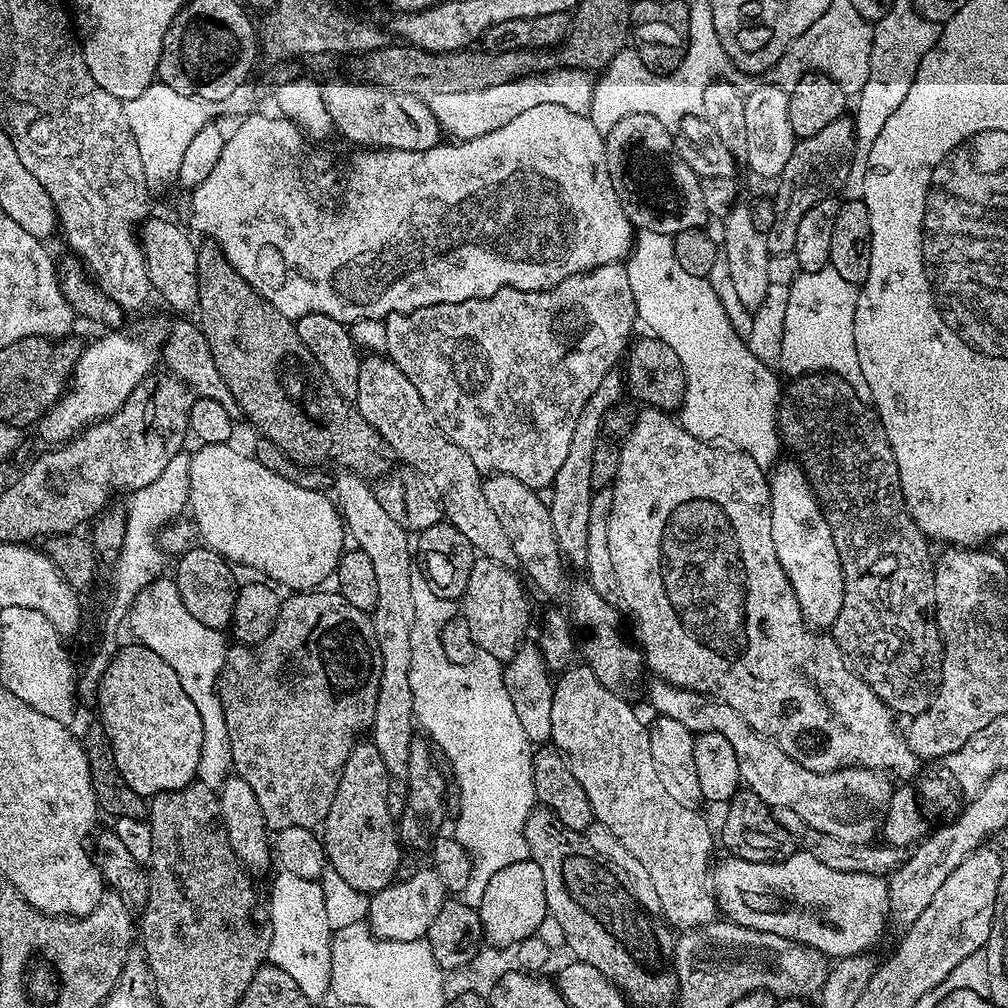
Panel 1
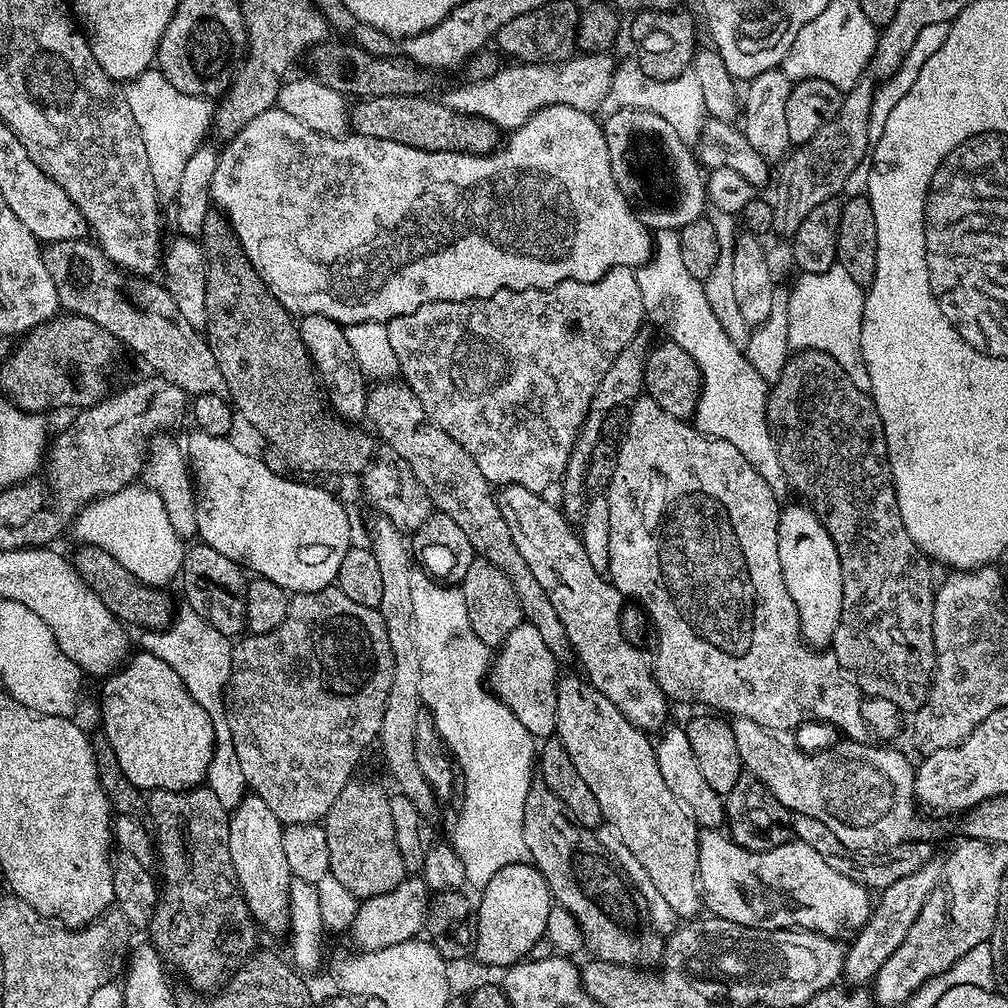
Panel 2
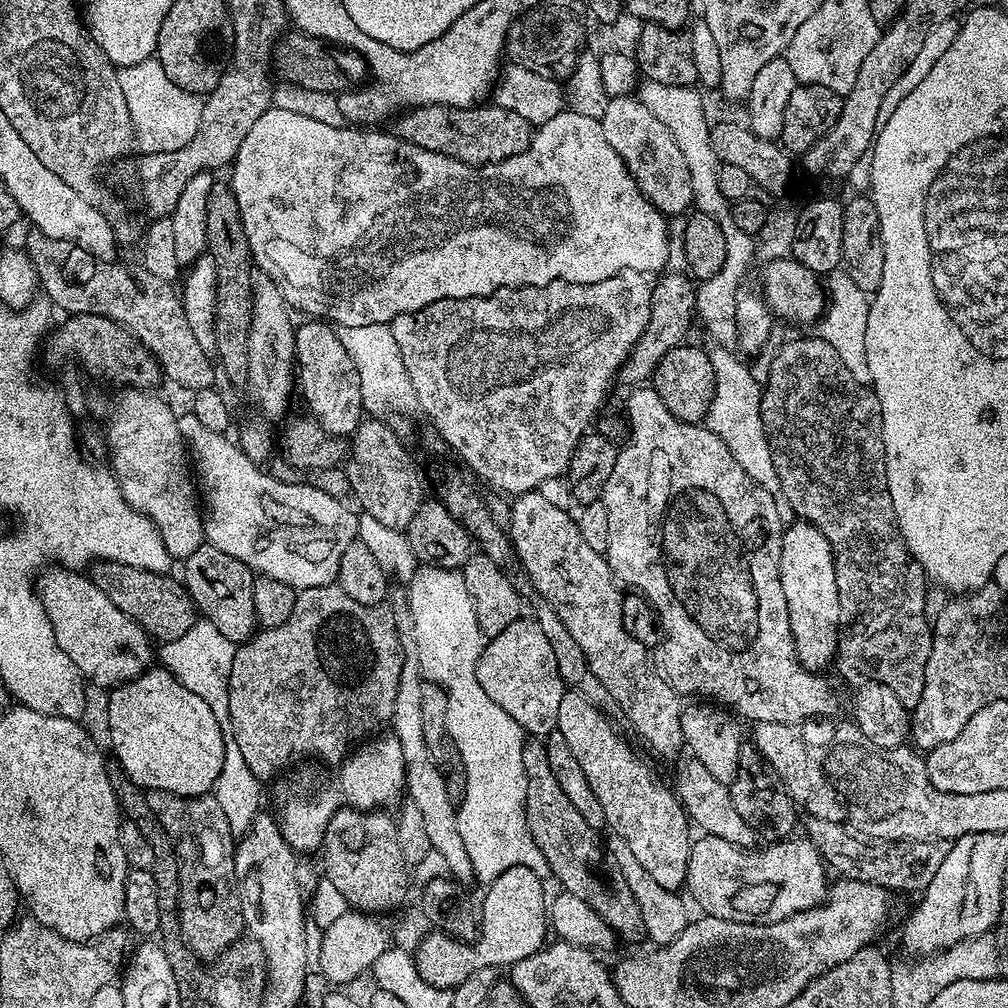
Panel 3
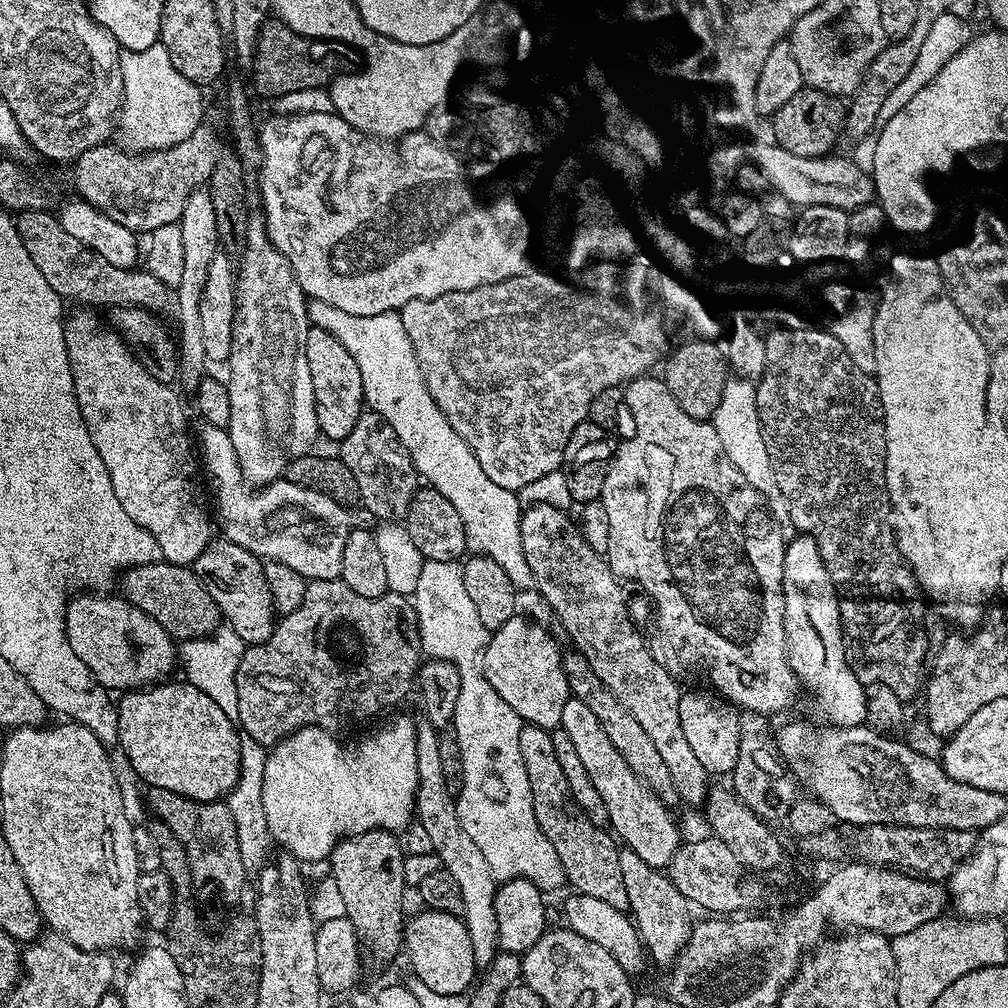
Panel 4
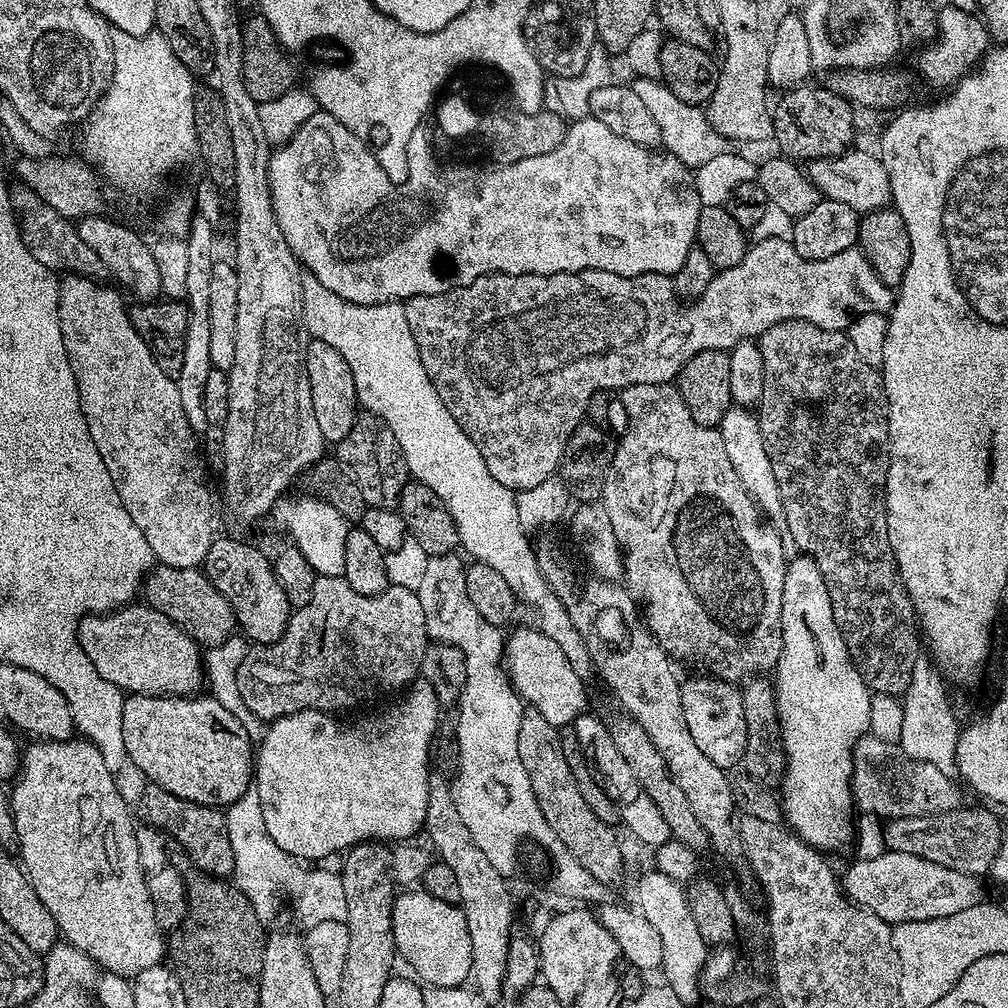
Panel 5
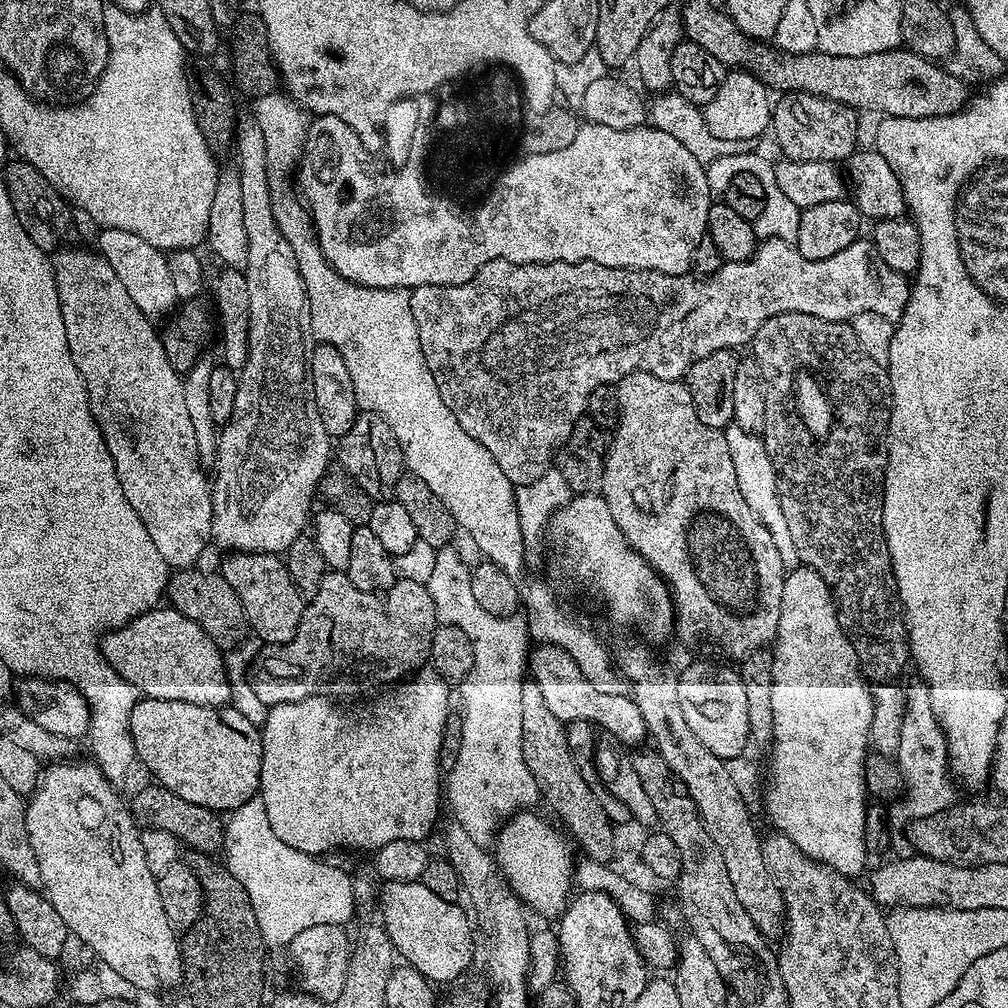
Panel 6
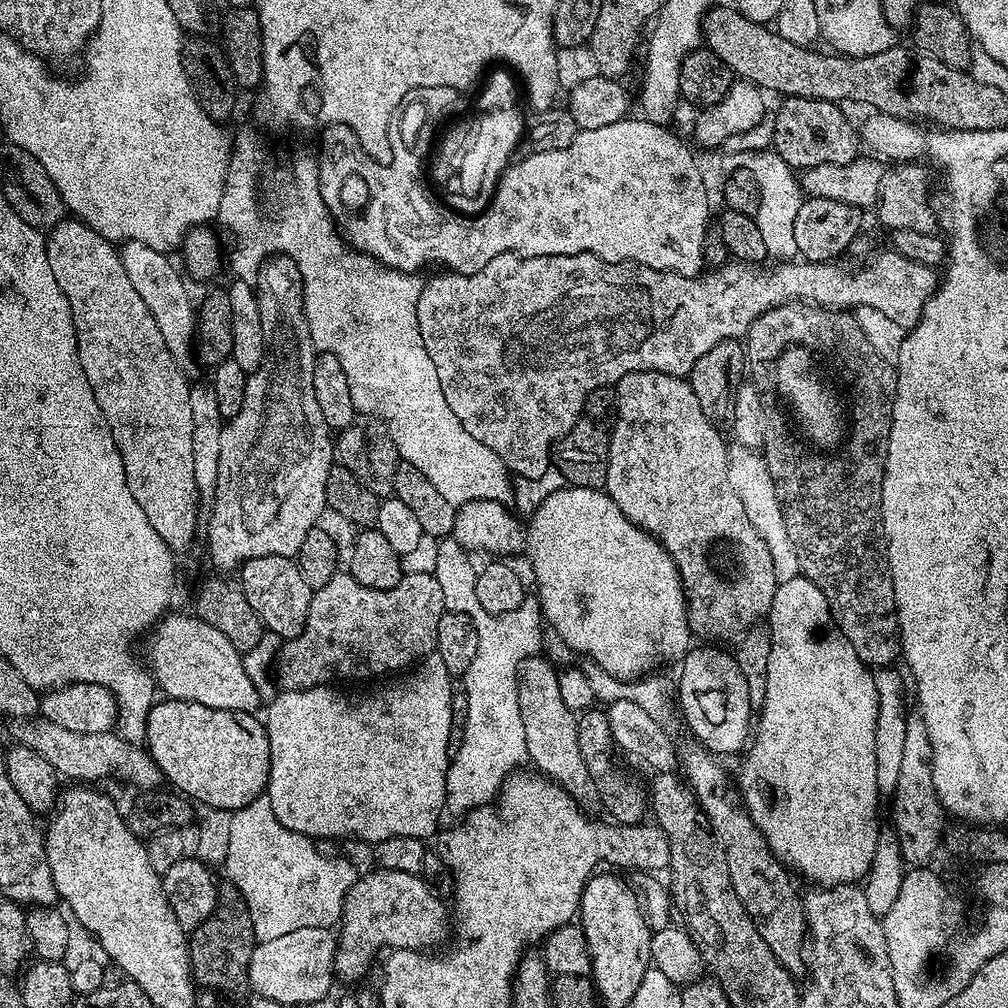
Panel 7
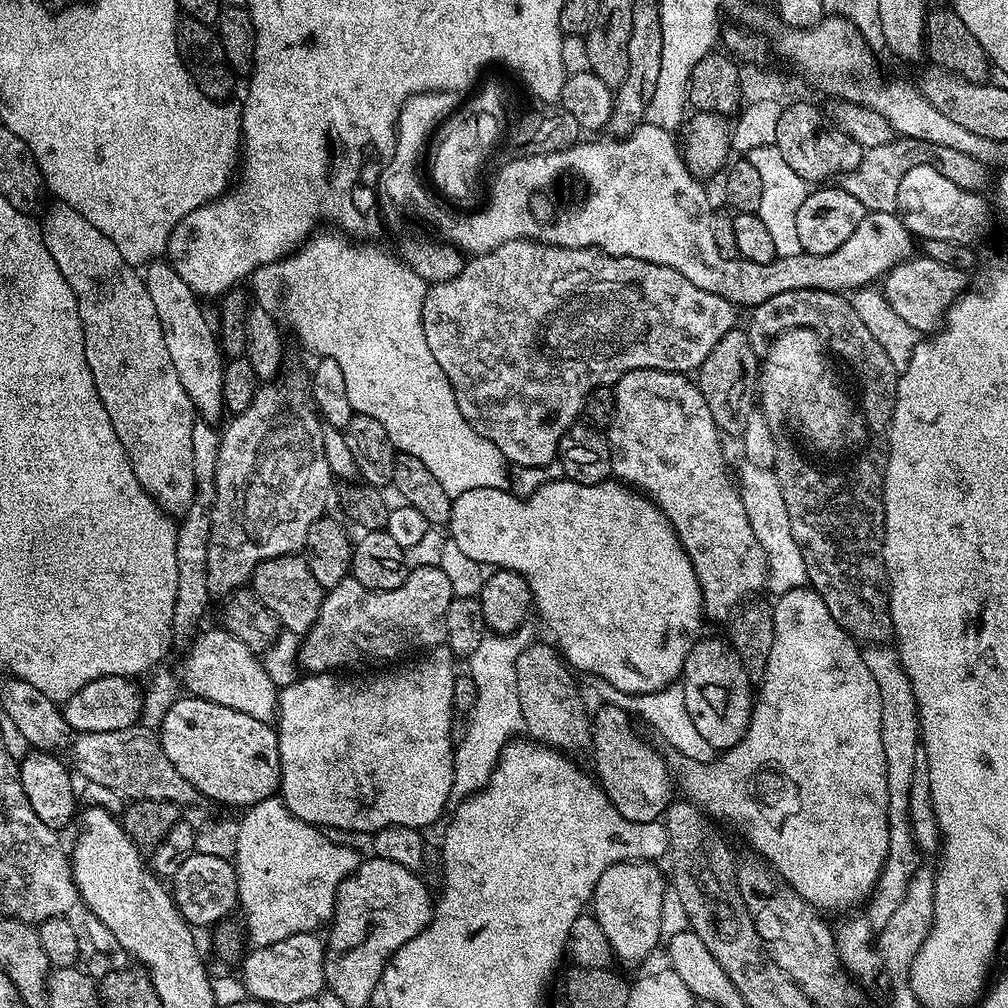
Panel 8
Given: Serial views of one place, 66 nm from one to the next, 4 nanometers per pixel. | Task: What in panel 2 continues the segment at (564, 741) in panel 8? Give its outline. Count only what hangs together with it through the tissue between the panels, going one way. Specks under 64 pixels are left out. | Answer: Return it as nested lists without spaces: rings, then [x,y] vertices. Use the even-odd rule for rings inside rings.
[[[539,778],[533,779],[530,794],[526,794],[524,837],[531,863],[543,874],[553,901],[569,911],[580,924],[583,943],[588,952],[592,951],[595,959],[641,970],[652,970],[659,965],[664,956],[665,937],[657,932],[648,919],[647,911],[642,907],[642,901],[628,877],[618,871],[607,855],[602,854],[595,831],[574,823],[558,794],[554,794],[554,790],[550,790],[546,782]]]

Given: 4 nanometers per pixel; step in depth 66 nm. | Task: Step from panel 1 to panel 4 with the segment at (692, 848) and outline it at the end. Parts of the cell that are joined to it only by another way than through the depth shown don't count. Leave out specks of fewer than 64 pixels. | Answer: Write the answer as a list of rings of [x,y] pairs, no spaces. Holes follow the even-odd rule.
[[[575,698],[567,700],[559,727],[570,734],[574,750],[582,761],[582,766],[586,766],[586,774],[590,774],[590,782],[594,782],[598,794],[602,794],[611,831],[621,841],[624,839],[623,843],[627,848],[634,850],[634,854],[638,854],[638,858],[642,858],[646,866],[667,869],[682,843],[680,828],[672,817],[673,809],[663,804],[648,785],[634,774],[634,770],[630,770],[626,758],[622,758],[618,750],[614,750],[610,738],[606,738],[606,730],[602,730],[602,722],[594,718],[594,713],[586,707],[586,702]]]

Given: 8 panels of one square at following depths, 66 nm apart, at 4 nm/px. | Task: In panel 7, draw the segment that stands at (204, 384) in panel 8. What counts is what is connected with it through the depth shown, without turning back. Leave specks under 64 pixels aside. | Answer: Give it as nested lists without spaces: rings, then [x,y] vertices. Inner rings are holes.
[[[125,240],[119,245],[120,261],[126,266],[126,274],[134,285],[134,290],[142,294],[142,302],[154,314],[154,322],[158,322],[158,330],[162,330],[162,338],[166,338],[166,346],[176,363],[184,366],[192,356],[192,340],[198,336],[198,312],[192,308],[192,300],[188,297],[188,288],[180,277],[180,272],[168,261],[169,257],[158,250],[150,250],[150,246],[142,246],[142,242]]]

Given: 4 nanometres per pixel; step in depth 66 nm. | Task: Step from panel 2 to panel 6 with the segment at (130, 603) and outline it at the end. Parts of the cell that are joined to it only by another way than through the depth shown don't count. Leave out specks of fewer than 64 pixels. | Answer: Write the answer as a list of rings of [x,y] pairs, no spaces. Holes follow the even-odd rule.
[[[179,569],[169,577],[166,589],[169,605],[191,621],[198,622],[198,626],[202,626],[202,630],[206,630],[208,637],[222,650],[243,644],[250,629],[246,614],[242,610],[242,602],[238,602],[238,594],[230,590],[230,582],[223,580],[219,571],[202,572],[198,569]]]

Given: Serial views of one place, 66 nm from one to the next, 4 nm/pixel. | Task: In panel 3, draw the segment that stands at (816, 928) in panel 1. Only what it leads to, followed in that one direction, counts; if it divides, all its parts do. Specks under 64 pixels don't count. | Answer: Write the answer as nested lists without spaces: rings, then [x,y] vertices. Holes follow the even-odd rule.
[[[707,834],[699,838],[693,839],[690,850],[686,892],[696,899],[697,906],[701,908],[699,911],[703,915],[726,918],[730,922],[773,924],[799,912],[819,908],[825,903],[830,891],[829,873],[820,852],[808,839],[785,838],[779,842],[769,843],[770,846],[765,852],[756,852],[757,850],[745,851],[722,838],[714,838]]]

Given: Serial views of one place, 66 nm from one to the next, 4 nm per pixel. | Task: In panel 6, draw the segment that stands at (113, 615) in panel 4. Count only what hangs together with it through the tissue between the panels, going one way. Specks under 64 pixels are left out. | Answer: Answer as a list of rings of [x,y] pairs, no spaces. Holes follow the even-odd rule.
[[[157,606],[135,616],[123,628],[104,633],[100,653],[110,667],[136,687],[141,697],[150,700],[190,702],[219,708],[227,705],[234,691],[228,680],[222,649],[208,637],[206,630],[176,608]]]

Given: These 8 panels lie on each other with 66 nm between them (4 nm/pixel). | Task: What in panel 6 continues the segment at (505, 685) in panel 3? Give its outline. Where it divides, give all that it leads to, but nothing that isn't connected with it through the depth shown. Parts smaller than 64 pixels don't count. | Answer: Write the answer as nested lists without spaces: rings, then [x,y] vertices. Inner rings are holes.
[[[549,644],[537,645],[529,653],[528,670],[533,683],[539,686],[546,706],[565,724],[570,721],[590,721],[626,748],[636,748],[643,745],[640,743],[644,740],[647,741],[648,726],[631,695],[597,691],[586,678],[582,678],[582,670],[566,651]]]

